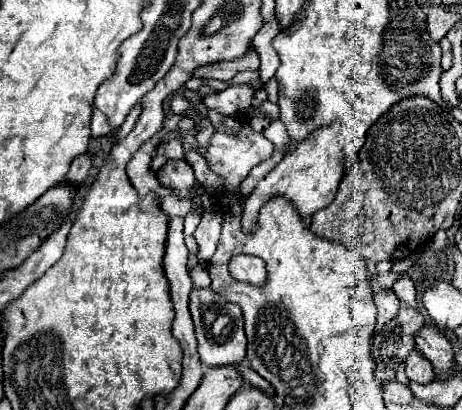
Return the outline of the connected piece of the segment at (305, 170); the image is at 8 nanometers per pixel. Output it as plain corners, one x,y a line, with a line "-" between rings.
334,121
326,127
314,129
264,179
258,181
256,189
252,191
252,195
244,203
242,223
244,223
246,231
256,225
256,215
258,215
260,207
264,205
266,199
270,199
274,195
282,195
282,197
290,199
292,205
298,207
298,211
304,219
334,201
334,195
338,191
338,185
340,185
340,181
344,177
344,169
346,169
344,151
338,143
338,129
340,129
340,121

